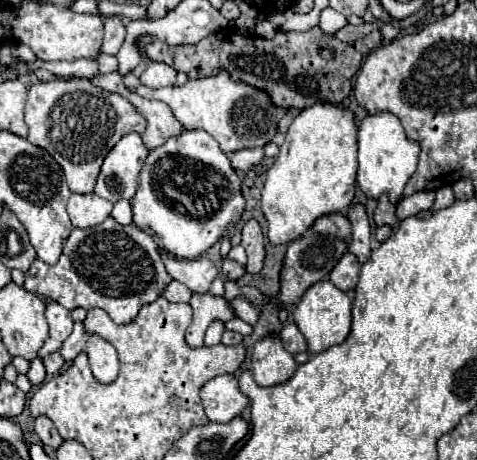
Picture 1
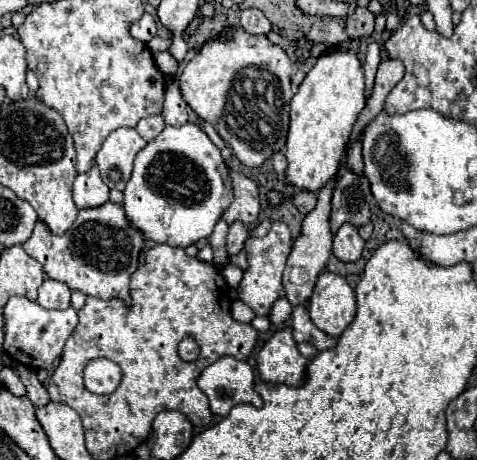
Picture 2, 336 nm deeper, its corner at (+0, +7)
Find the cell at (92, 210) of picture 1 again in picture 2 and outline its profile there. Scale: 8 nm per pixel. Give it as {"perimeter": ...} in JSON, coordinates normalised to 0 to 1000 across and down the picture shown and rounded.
{"perimeter":[[[201,361],[189,374],[164,378],[155,391],[155,443],[164,452],[205,452],[226,439],[226,404],[214,396]]]}

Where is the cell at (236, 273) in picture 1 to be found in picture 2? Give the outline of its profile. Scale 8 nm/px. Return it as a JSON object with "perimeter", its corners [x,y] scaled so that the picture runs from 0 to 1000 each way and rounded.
{"perimeter":[[[486,487],[482,491],[482,504],[474,513],[474,548],[478,548],[478,557],[495,557],[507,543],[512,522],[520,517],[520,509],[524,509],[524,500],[512,487]]]}

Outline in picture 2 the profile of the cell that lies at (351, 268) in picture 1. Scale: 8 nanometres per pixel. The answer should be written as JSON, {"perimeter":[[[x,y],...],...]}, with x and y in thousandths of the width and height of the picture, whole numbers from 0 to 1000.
{"perimeter":[[[721,487],[700,513],[696,548],[717,570],[746,570],[759,552],[759,539],[763,539],[763,522],[751,513],[751,500],[734,487]]]}

